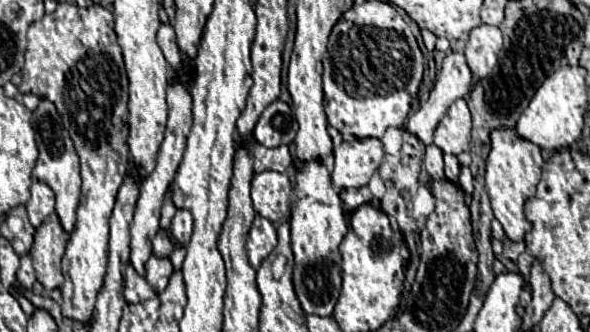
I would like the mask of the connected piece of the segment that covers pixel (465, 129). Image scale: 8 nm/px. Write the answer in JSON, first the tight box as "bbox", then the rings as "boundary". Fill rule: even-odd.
{"bbox":[435,100,471,154],"boundary":[[[457,100],[447,110],[445,118],[439,122],[435,130],[435,146],[439,146],[445,154],[461,154],[469,152],[471,144],[471,114],[465,100]]]}

